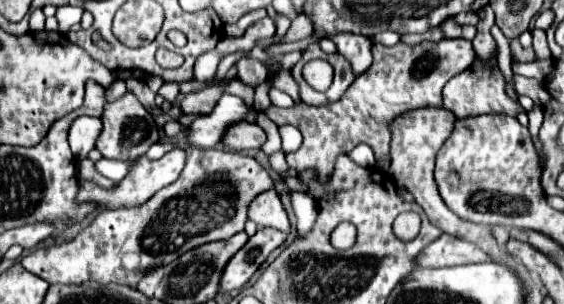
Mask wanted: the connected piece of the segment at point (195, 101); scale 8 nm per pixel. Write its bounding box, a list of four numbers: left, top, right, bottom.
[183,65,239,115]

